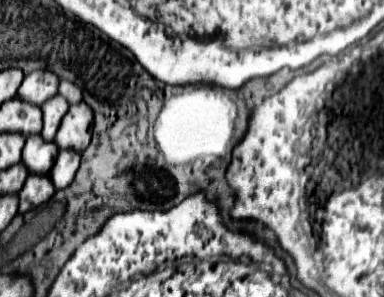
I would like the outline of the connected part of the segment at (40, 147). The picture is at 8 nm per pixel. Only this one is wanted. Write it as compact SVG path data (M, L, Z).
M30 134L26 138L26 146L22 150L22 160L30 172L48 174L56 156L58 156L56 142L44 142L44 138L40 138L40 134Z

